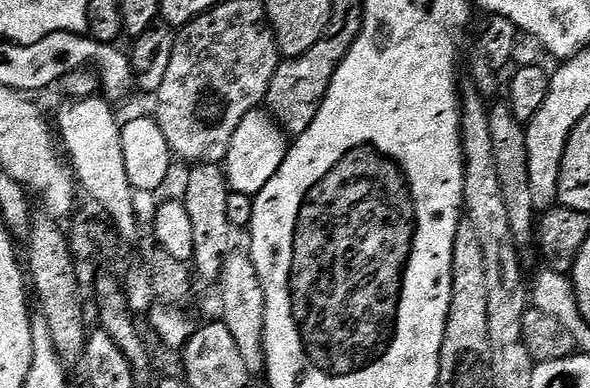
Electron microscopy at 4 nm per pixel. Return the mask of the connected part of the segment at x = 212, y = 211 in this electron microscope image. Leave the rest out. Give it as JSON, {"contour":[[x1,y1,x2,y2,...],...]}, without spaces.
{"contour":[[193,164,190,169,185,180,183,203,187,206,191,227,195,230,195,254,191,264,195,272,197,267,198,277,201,275,205,280,216,281,225,265,225,257,230,255,229,243,235,236,235,229,229,225,227,218,227,198,231,191,229,180,221,164]]}

